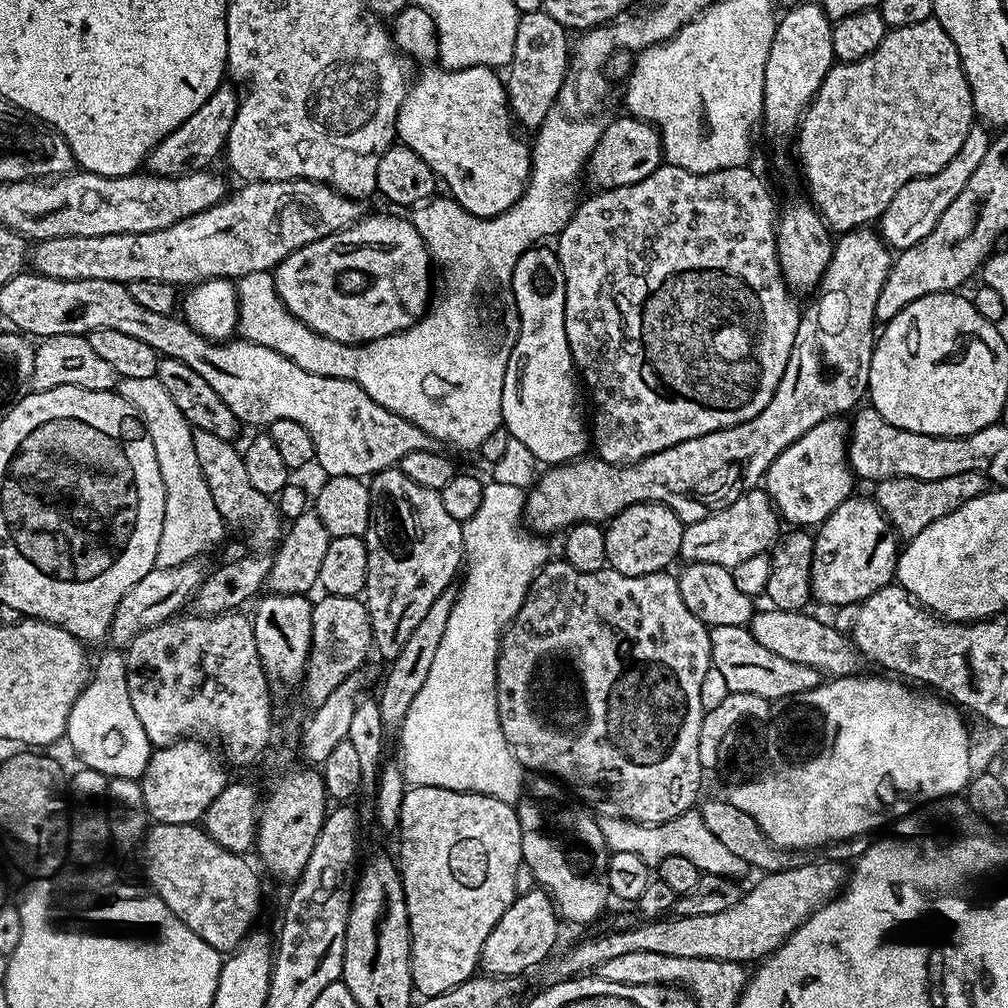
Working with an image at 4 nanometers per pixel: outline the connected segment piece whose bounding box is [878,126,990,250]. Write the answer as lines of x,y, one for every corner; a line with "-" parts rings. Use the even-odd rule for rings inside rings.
974,126
966,134
966,142
962,142
962,150
958,150
958,154
954,154
954,158
950,158
950,162
946,162
946,166
942,166
938,174
914,178
906,182
906,186
902,186
898,194
894,194
890,206
886,206
878,221
878,231
889,249
903,250
914,246
922,242
922,238
926,238
930,230
934,230
938,218
946,214
946,206
950,206
950,202
954,202
954,198
962,194
962,186
970,182
970,174
974,174
974,170
978,170
978,166
982,163
990,143
990,135
988,136
987,131
989,132
987,127

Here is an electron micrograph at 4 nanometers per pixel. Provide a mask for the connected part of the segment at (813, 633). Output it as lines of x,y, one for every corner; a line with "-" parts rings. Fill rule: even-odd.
764,606
761,612
760,609
753,611
750,631
754,634
754,638
758,638
758,642
762,642
762,646
766,646
766,650
770,650
773,654
779,654
782,658
790,658
790,662
798,662
802,666
814,666
822,674
827,674
832,678
859,673
862,657
856,645
845,633
843,636
838,629
823,624
818,617
811,616
810,613
811,611
808,610
791,612
790,610
778,610
771,606

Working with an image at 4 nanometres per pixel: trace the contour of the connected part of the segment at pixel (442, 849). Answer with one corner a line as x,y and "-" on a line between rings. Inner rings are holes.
438,786
409,787
402,798
399,832
400,856
398,855
398,867
400,878
404,881
404,897
408,907
408,932
412,935
412,986
424,998
442,995
477,975
480,951
490,934
490,930
494,930
498,918
502,918
502,914
506,914
506,910
518,895
516,875
520,872
520,860
522,864
525,859
524,835
520,829
520,817
513,805
502,802
493,796
483,796
480,792
455,792

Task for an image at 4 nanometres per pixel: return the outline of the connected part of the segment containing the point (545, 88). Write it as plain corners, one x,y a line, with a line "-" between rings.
546,11
525,12
518,22
518,30
514,34
514,54
512,61
506,66
506,87
508,89
508,107
517,125
529,130
540,127
541,122
557,107
564,79
568,76
568,61
570,59
569,29
558,22
558,18
550,18

